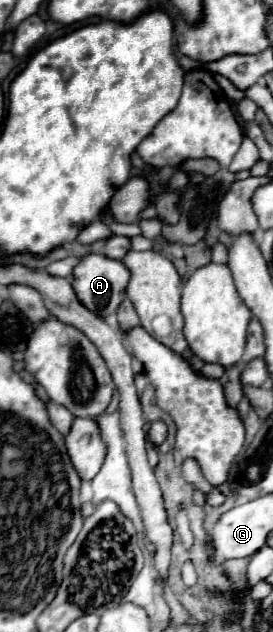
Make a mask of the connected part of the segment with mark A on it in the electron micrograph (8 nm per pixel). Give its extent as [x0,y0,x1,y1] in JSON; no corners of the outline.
[72,255,130,317]

